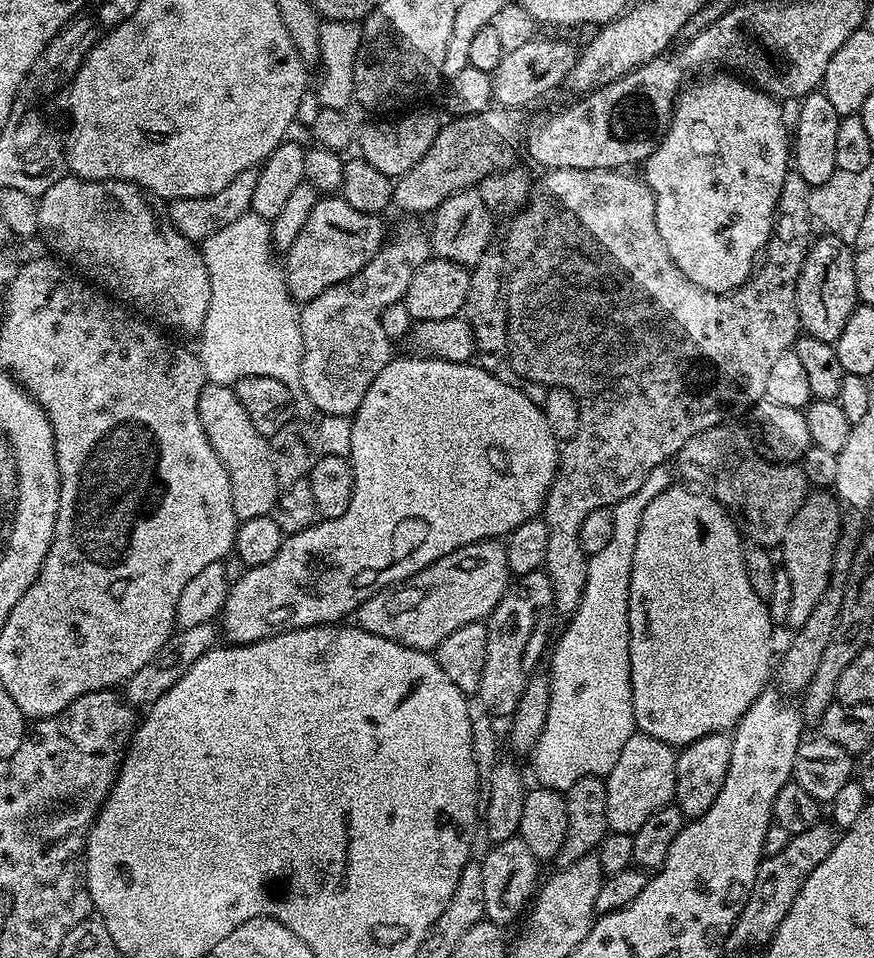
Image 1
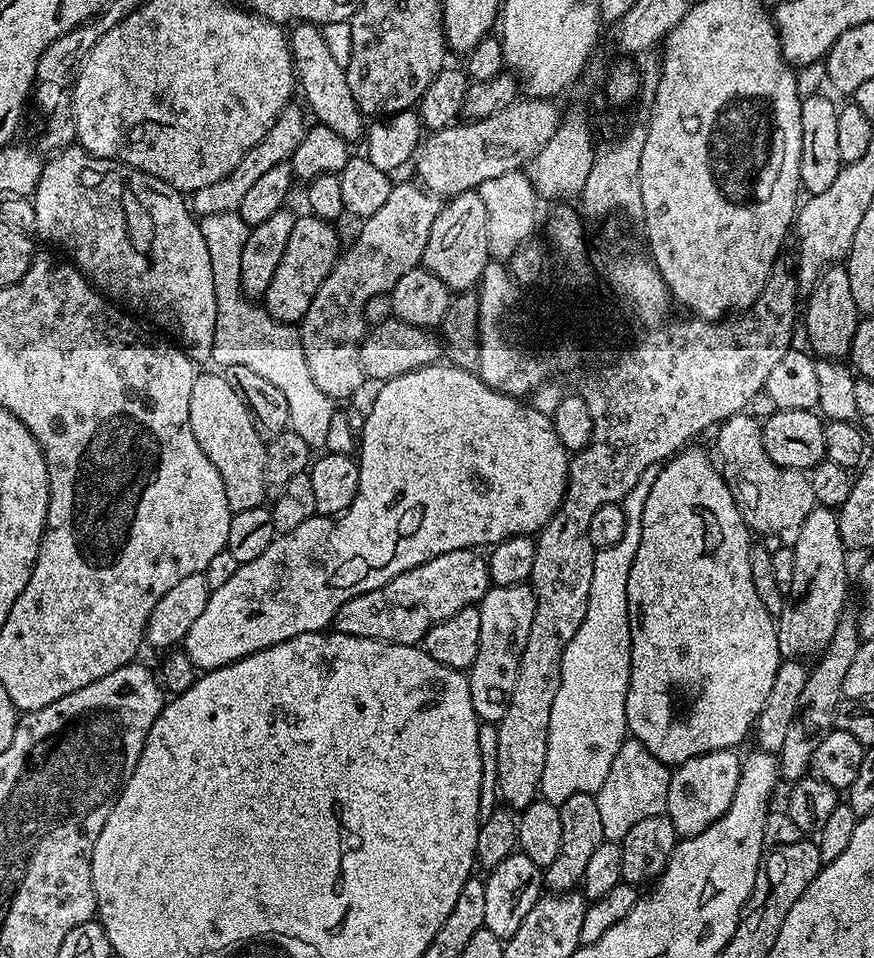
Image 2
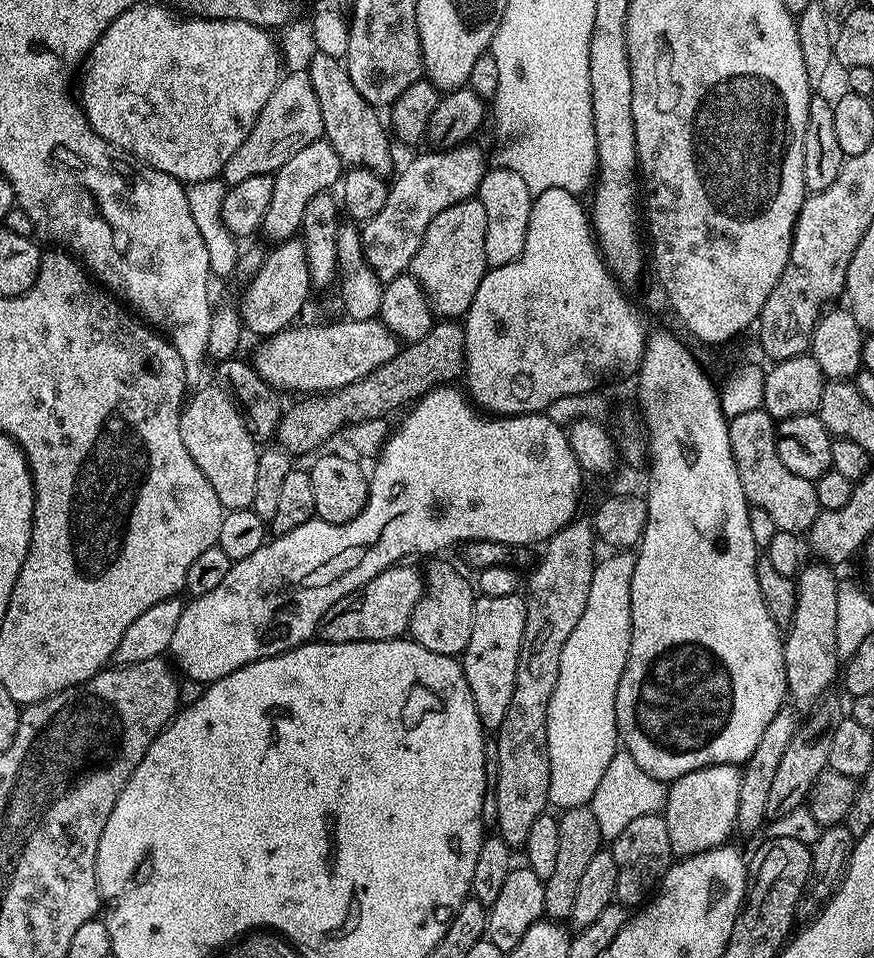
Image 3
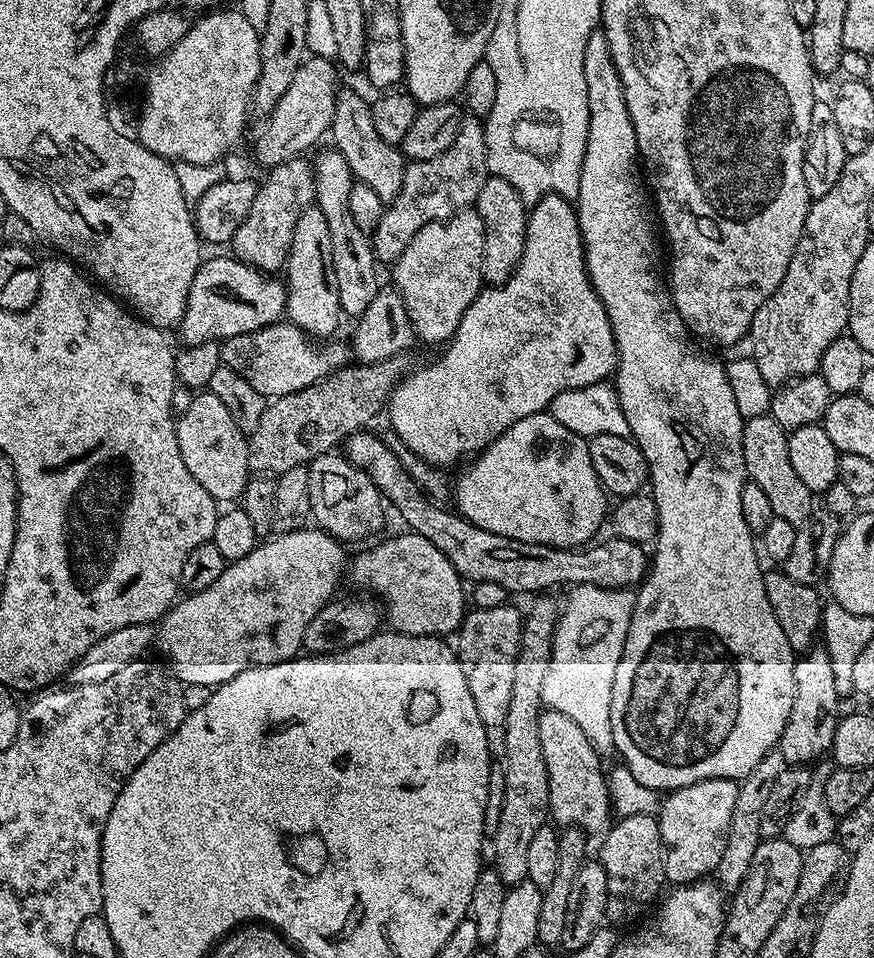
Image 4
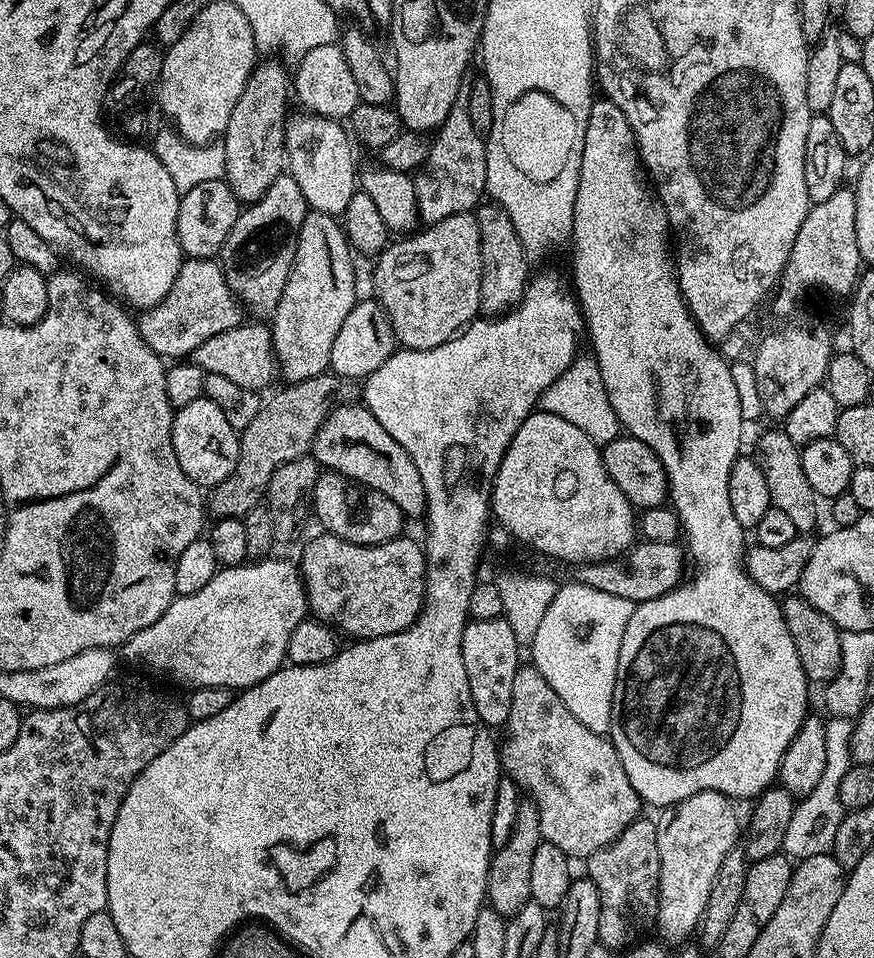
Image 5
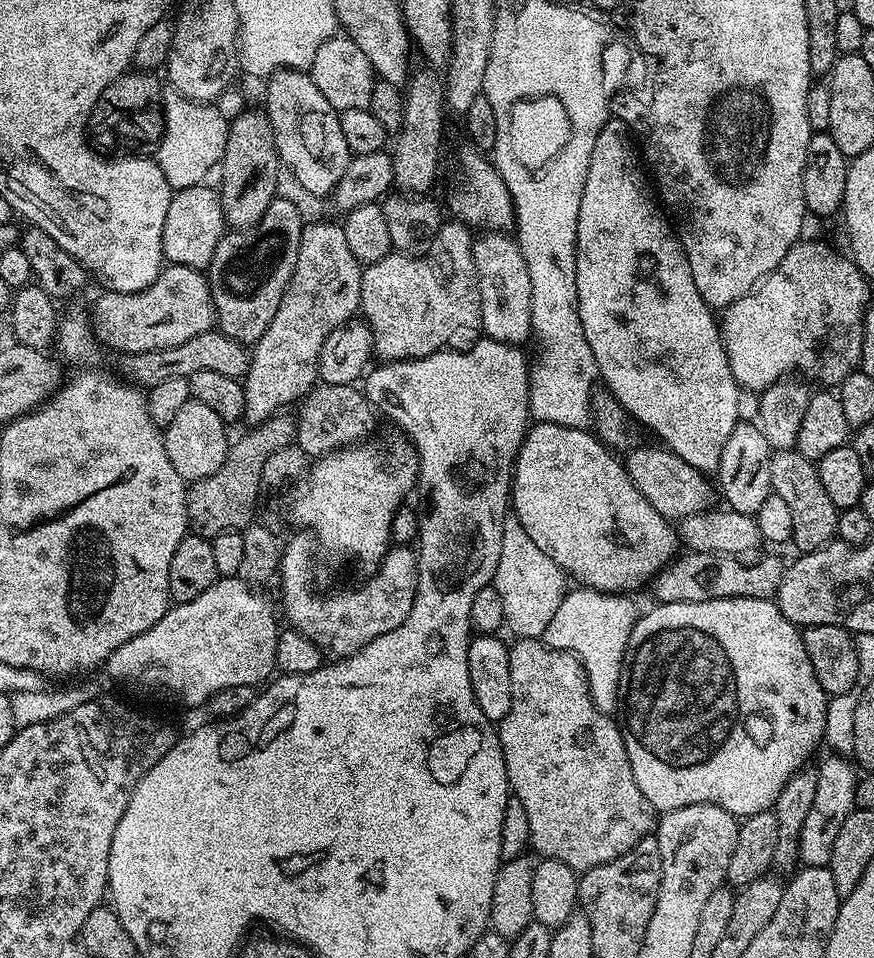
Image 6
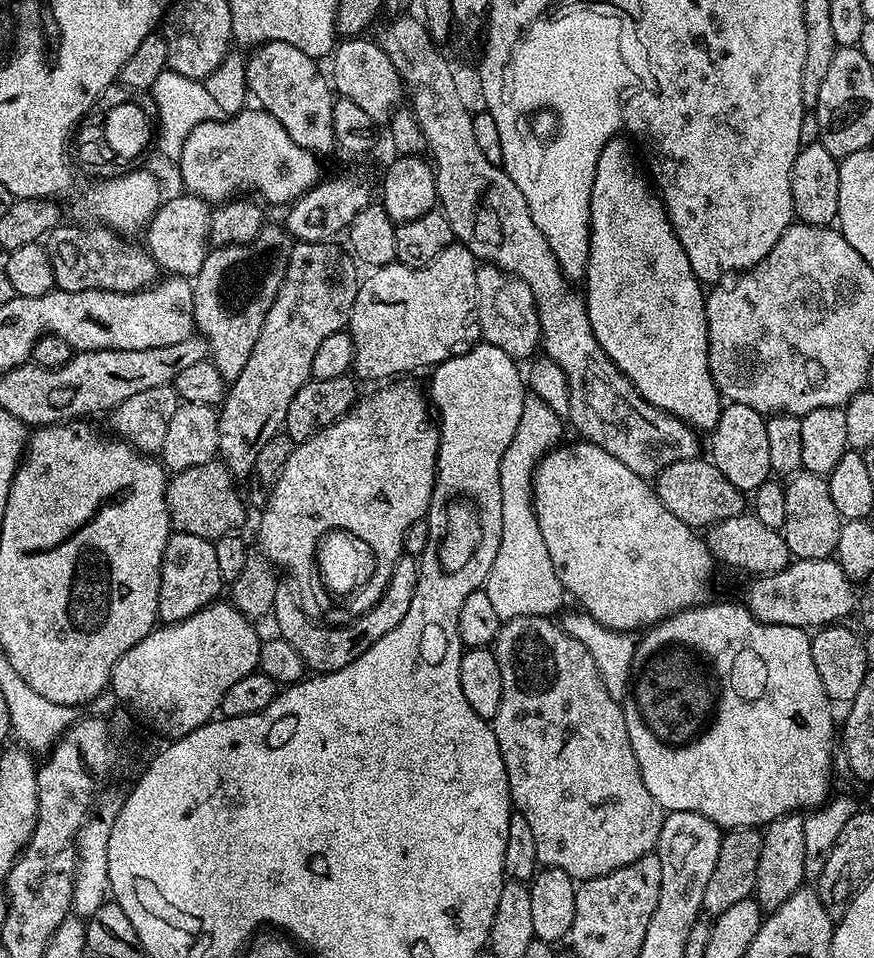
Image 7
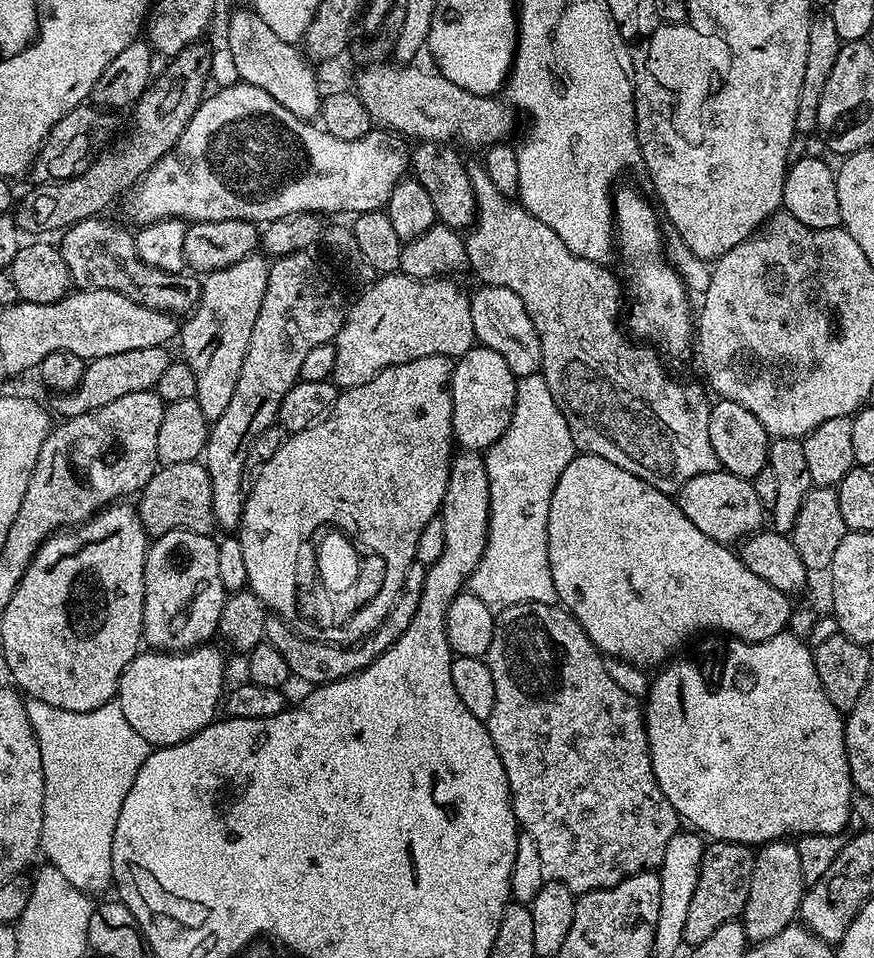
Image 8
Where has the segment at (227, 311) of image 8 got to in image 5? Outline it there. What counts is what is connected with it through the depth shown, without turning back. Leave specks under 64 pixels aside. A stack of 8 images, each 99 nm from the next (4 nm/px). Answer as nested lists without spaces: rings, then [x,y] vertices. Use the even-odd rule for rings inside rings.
[[[282,174],[258,202],[241,211],[226,242],[220,247],[218,263],[226,282],[241,305],[256,315],[253,317],[270,318],[276,312],[278,302],[282,302],[282,290],[286,290],[294,266],[298,234],[309,211],[298,182],[294,182],[290,174]]]

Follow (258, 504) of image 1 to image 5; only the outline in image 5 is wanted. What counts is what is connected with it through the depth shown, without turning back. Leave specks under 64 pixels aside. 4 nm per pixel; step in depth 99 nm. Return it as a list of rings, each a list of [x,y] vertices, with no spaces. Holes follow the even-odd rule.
[[[199,396],[186,406],[175,409],[172,417],[172,441],[174,454],[178,458],[178,466],[201,489],[217,488],[238,466],[240,457],[240,432],[230,422],[226,422],[226,414],[214,406],[207,396]]]

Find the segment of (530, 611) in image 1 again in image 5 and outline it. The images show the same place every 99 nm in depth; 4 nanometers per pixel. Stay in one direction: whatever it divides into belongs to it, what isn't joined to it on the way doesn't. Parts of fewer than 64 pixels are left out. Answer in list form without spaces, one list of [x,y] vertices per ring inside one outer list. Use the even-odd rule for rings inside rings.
[[[502,618],[489,620],[469,619],[462,630],[462,663],[466,665],[466,682],[470,682],[470,698],[474,698],[474,710],[489,729],[503,729],[510,718],[510,706],[514,698],[514,674],[522,667],[522,645],[514,638],[510,622]]]

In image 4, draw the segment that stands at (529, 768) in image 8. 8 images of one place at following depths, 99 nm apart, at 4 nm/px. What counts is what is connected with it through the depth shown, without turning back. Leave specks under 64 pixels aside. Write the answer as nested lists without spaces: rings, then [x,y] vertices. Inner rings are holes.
[[[541,711],[538,734],[542,738],[542,756],[546,758],[546,774],[550,782],[548,811],[551,819],[564,828],[579,828],[585,834],[603,834],[614,823],[612,796],[606,768],[600,765],[601,753],[582,734],[578,722],[570,722],[562,714]]]

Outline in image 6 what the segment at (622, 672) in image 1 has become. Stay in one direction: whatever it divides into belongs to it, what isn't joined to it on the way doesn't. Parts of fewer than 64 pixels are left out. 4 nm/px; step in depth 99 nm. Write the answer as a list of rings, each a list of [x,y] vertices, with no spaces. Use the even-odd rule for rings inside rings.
[[[583,586],[573,589],[573,592],[572,589],[565,591],[542,639],[551,648],[573,652],[580,659],[594,706],[598,706],[600,712],[612,714],[617,711],[620,702],[620,671],[626,654],[626,642],[630,642],[630,634],[642,612],[636,609],[631,595],[599,592]]]

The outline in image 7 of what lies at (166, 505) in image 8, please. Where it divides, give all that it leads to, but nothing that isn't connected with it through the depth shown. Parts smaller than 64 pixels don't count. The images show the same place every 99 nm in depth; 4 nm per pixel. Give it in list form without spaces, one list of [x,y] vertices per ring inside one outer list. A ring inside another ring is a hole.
[[[217,458],[202,466],[190,466],[190,470],[175,473],[168,481],[168,513],[176,532],[194,534],[203,540],[218,541],[233,530],[240,530],[244,524],[244,500],[236,489],[237,481],[223,460]]]

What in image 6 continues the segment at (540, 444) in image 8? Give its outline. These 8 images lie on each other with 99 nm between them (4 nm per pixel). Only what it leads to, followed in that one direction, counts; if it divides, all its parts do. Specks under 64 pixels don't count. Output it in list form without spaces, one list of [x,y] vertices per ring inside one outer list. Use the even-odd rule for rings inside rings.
[[[516,515],[505,516],[504,529],[502,530],[502,554],[498,558],[498,570],[496,571],[494,586],[502,597],[504,622],[507,631],[513,632],[513,637],[543,637],[546,626],[550,626],[550,618],[554,618],[554,614],[564,597],[566,591],[564,580],[566,581],[565,572],[557,566],[554,558],[550,558],[547,554],[542,554],[542,550],[538,550],[534,538],[530,538],[530,534],[526,534],[526,530],[522,530],[522,522],[518,522]]]

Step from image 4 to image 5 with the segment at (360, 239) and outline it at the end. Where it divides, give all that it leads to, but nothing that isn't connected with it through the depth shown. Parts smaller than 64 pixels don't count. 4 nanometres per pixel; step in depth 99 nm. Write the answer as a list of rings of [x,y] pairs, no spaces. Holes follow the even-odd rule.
[[[307,110],[301,113],[301,116],[289,115],[288,123],[284,125],[287,171],[294,182],[298,182],[311,211],[343,217],[346,205],[358,190],[358,167],[352,157],[353,141],[341,121],[317,116]]]

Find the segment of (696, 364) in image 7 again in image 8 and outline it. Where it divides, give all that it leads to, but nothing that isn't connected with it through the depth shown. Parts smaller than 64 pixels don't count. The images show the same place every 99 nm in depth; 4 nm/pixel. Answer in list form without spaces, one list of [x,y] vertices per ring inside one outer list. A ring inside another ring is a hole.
[[[619,188],[615,189],[612,197],[614,248],[618,256],[620,252],[619,275],[626,285],[627,295],[628,292],[632,295],[632,309],[626,312],[627,329],[638,335],[635,337],[641,341],[653,345],[664,343],[670,355],[680,356],[694,344],[694,308],[688,305],[688,288],[683,278],[672,269],[671,262],[664,257],[664,244],[660,241],[660,224],[656,221],[657,209],[653,201],[648,201],[632,188]]]

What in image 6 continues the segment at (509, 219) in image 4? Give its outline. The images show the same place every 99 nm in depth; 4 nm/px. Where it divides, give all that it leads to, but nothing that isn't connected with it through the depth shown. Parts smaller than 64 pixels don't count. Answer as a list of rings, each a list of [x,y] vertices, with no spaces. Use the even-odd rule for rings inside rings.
[[[486,232],[477,235],[472,242],[474,266],[480,291],[480,328],[489,340],[503,344],[523,345],[524,339],[532,336],[532,315],[530,314],[530,270],[526,270],[526,258],[511,235],[502,232]]]

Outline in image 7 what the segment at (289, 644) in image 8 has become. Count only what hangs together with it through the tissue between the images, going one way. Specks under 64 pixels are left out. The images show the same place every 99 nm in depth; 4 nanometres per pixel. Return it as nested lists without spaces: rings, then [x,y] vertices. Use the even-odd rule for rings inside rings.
[[[405,554],[394,566],[394,574],[378,602],[367,612],[359,616],[351,626],[329,626],[323,622],[317,622],[304,610],[301,597],[292,593],[293,585],[284,582],[277,583],[274,594],[274,606],[270,613],[271,619],[276,619],[275,631],[298,650],[302,657],[305,669],[316,674],[342,670],[342,666],[350,666],[354,658],[362,658],[378,638],[390,634],[398,622],[410,611],[410,602],[414,599],[414,586],[418,586],[418,574],[420,565],[415,555]]]

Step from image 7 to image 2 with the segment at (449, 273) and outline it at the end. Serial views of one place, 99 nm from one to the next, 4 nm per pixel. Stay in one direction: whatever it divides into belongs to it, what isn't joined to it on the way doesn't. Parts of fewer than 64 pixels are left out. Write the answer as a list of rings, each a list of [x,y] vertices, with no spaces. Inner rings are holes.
[[[473,190],[451,197],[441,207],[438,218],[434,218],[434,226],[430,226],[423,267],[442,278],[442,282],[446,282],[446,286],[452,289],[453,293],[458,293],[475,289],[489,262],[486,206],[482,206],[479,191]]]

